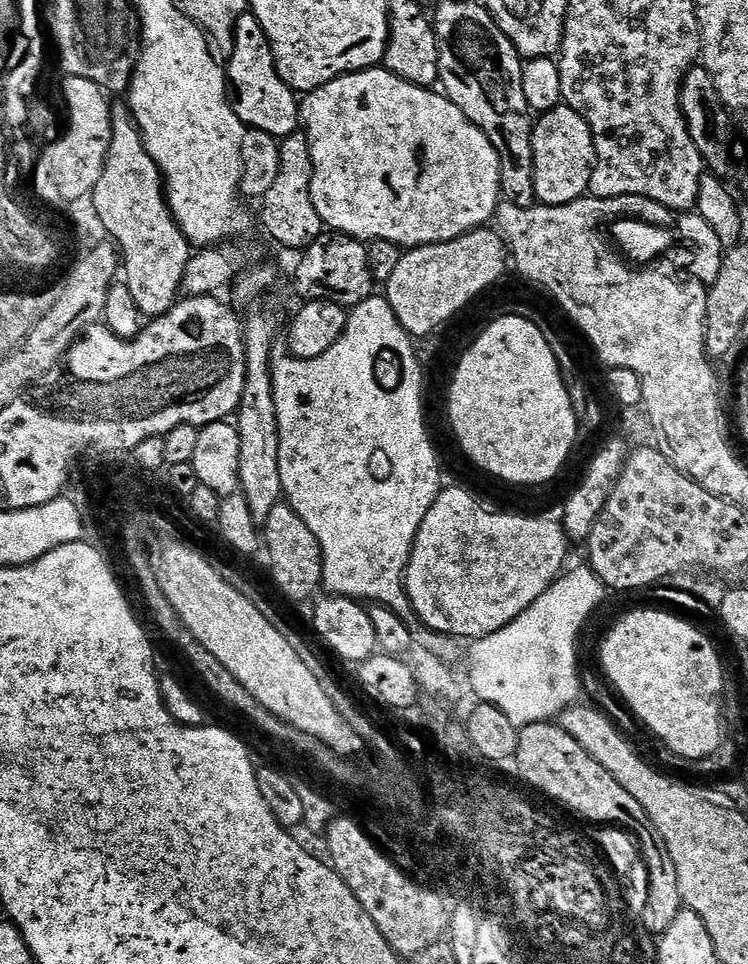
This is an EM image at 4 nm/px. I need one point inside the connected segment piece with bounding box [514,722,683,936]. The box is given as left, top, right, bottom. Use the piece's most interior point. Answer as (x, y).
(562, 769)

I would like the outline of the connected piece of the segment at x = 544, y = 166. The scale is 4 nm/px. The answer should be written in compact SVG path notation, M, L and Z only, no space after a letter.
M567 106L549 108L532 129L532 177L541 204L569 204L589 191L594 167L594 145L588 123Z

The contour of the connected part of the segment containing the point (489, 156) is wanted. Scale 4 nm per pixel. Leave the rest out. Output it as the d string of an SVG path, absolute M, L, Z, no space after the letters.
M377 66L375 68L366 68L363 72L350 72L346 76L339 76L334 78L330 82L326 82L320 88L316 88L313 92L307 93L303 97L302 107L300 110L300 119L302 121L302 132L308 135L308 156L312 159L312 168L310 164L310 191L312 193L312 201L314 206L318 210L318 214L324 219L325 225L333 233L341 236L353 236L355 240L369 241L369 240L385 240L386 242L394 242L395 244L403 246L405 249L419 248L421 244L441 244L447 240L453 240L459 236L466 235L467 232L472 231L473 228L483 228L489 223L496 215L496 209L502 200L502 193L500 191L500 163L498 162L498 154L494 150L494 146L484 136L484 131L481 128L477 128L471 120L466 118L464 111L453 103L453 101L439 91L432 88L419 88L416 84L406 82L402 78L398 78L394 73L389 72L387 68L383 66Z

